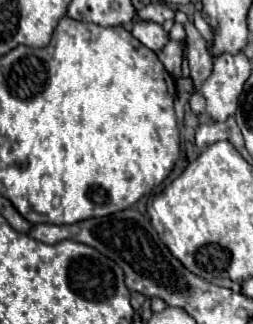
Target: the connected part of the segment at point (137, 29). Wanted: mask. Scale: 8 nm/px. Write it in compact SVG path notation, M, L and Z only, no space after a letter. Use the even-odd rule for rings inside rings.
M136 22L134 28L132 28L132 34L146 46L150 48L152 52L160 52L166 44L168 44L168 32L162 30L160 24L154 24L154 22Z

